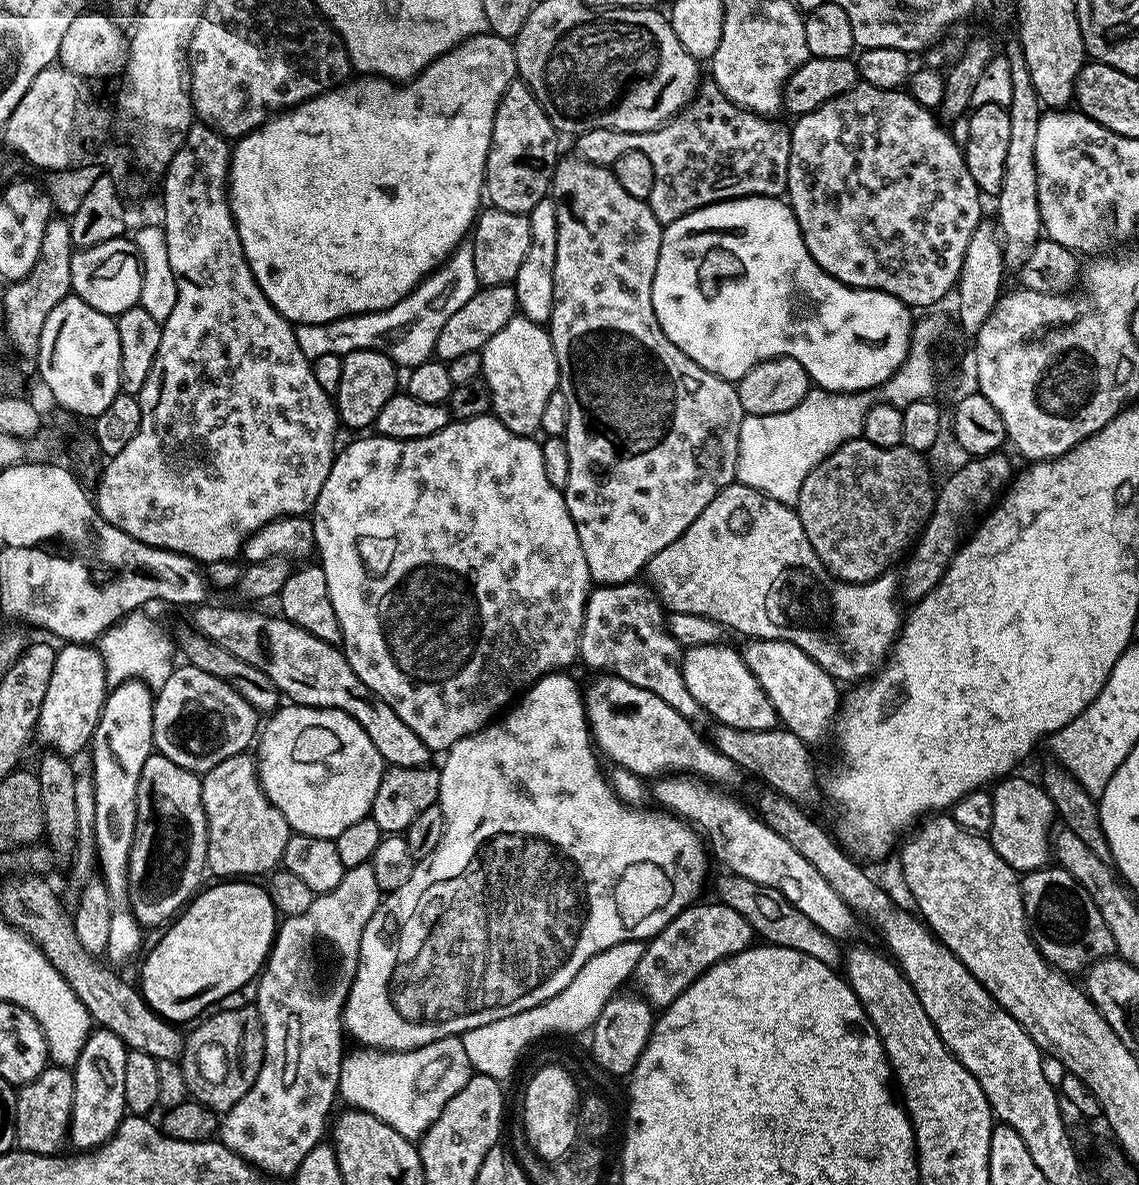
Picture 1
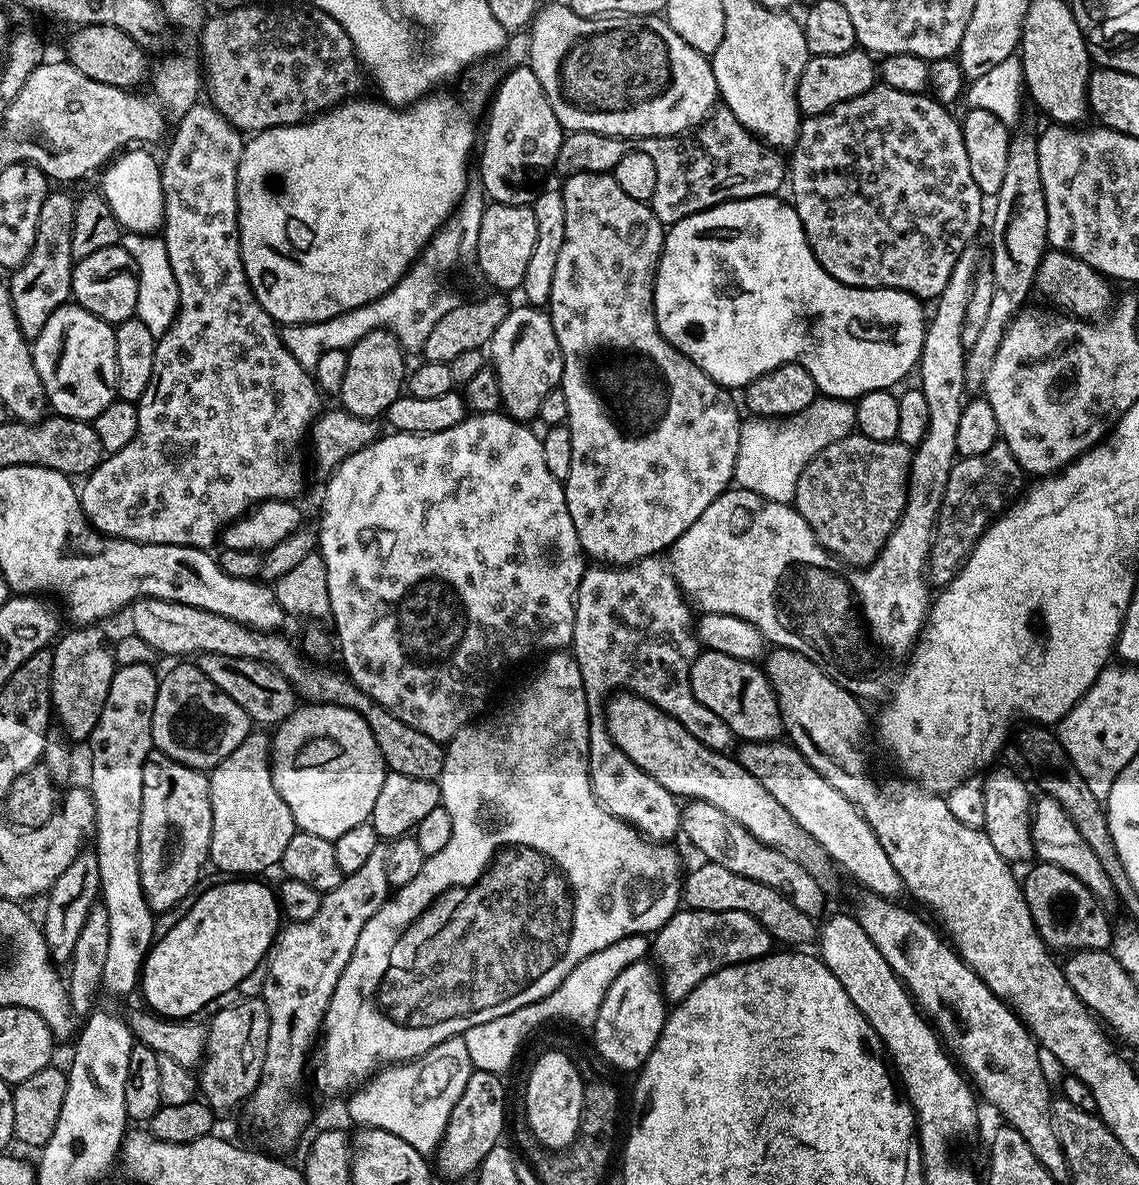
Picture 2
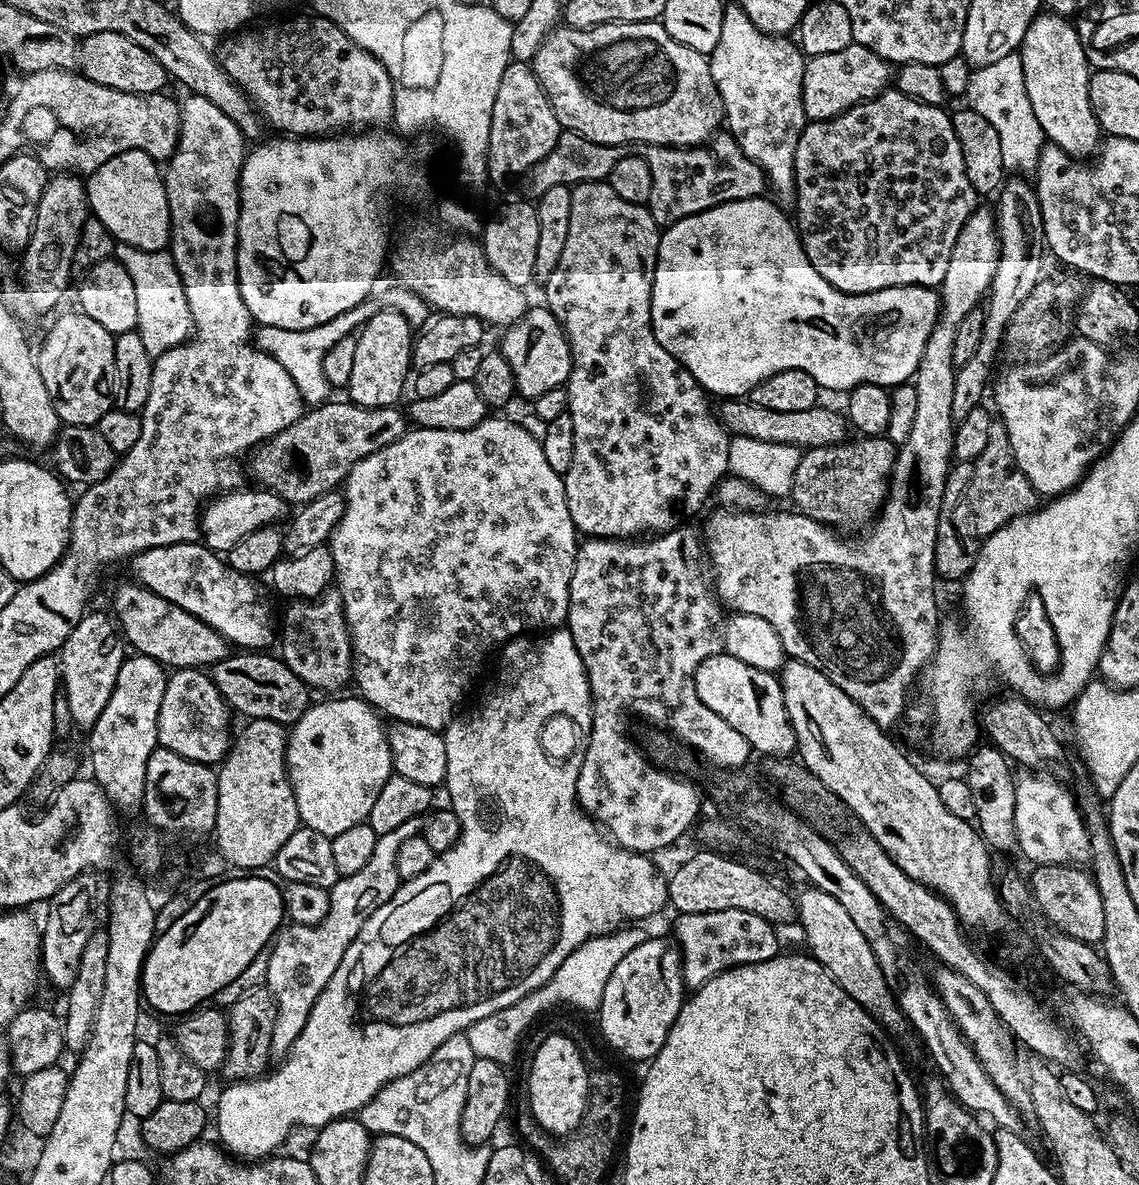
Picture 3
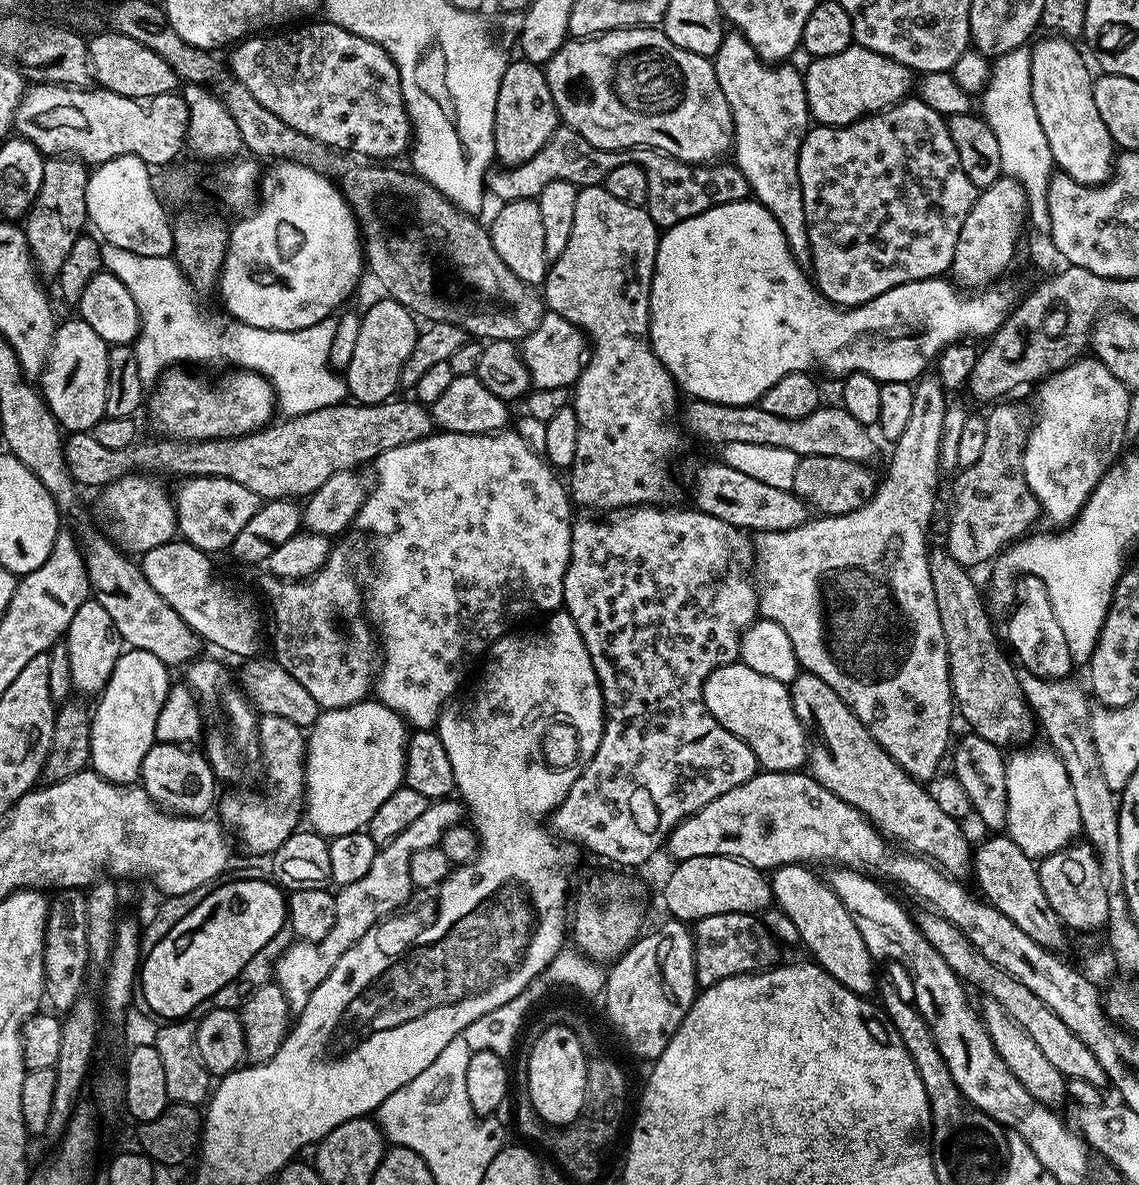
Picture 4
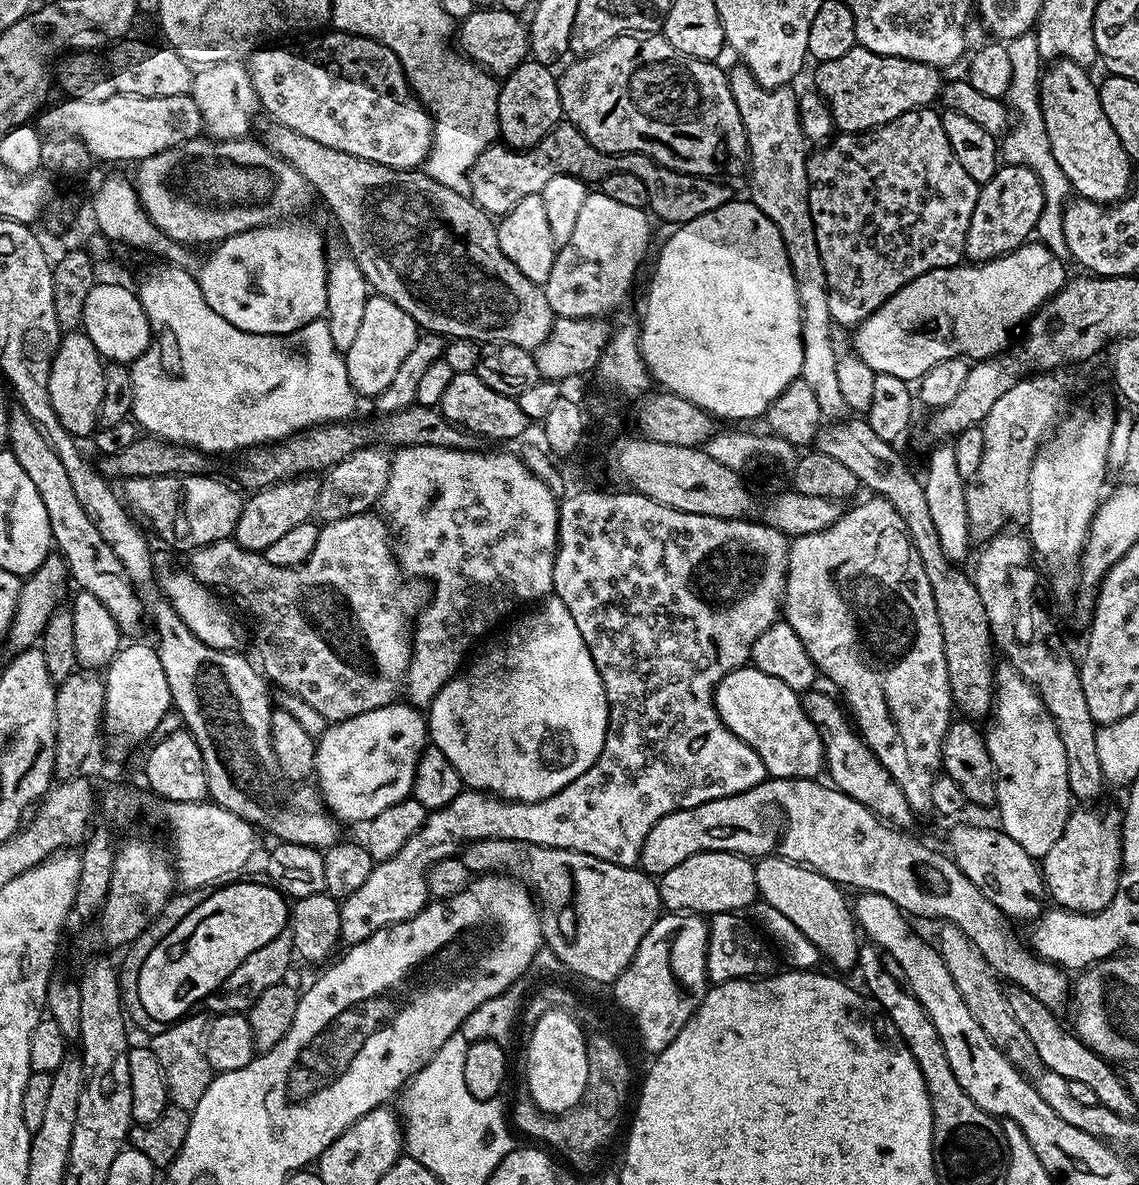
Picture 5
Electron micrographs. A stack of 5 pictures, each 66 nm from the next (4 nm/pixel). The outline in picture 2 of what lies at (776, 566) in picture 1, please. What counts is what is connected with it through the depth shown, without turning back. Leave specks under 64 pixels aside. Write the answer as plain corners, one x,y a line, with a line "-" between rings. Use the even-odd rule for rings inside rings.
970,246
954,264
950,282
946,282
946,290
938,293
934,301
936,309
933,312
931,309
927,317
918,365
918,386
922,394
926,394
926,406
930,414
928,429
912,453
912,469
908,472
908,501
904,514
873,564
864,567
845,566
821,546
806,518
802,518
802,514
792,504
765,500
757,492
739,486
729,487
728,491
714,498
714,502
702,510
702,518
698,518
694,526
690,526
672,543
666,556
672,577
676,579
676,585
680,587
689,605
697,609
700,607
701,613
730,614
750,622
763,634
769,645
789,648
802,654
817,664
830,679
838,682
840,688
845,688
853,696
865,701
882,695
884,691
887,693
893,687
892,679
896,675
897,679
907,665
928,618
928,552
932,549
932,534
936,531
936,516
942,506
948,471
958,459
958,418
962,418
962,409
966,403
966,349
962,342
962,322
966,318
966,302
970,302
977,271
975,247

